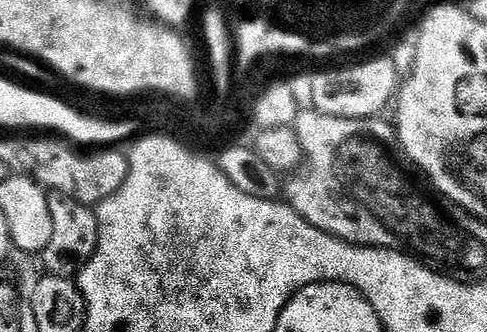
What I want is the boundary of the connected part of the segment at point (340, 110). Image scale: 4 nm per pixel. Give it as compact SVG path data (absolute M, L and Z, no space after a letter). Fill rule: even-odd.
M375 58L351 68L338 68L335 72L318 72L310 80L310 100L313 111L332 114L336 118L374 118L386 107L391 107L400 88L398 68L390 58Z

